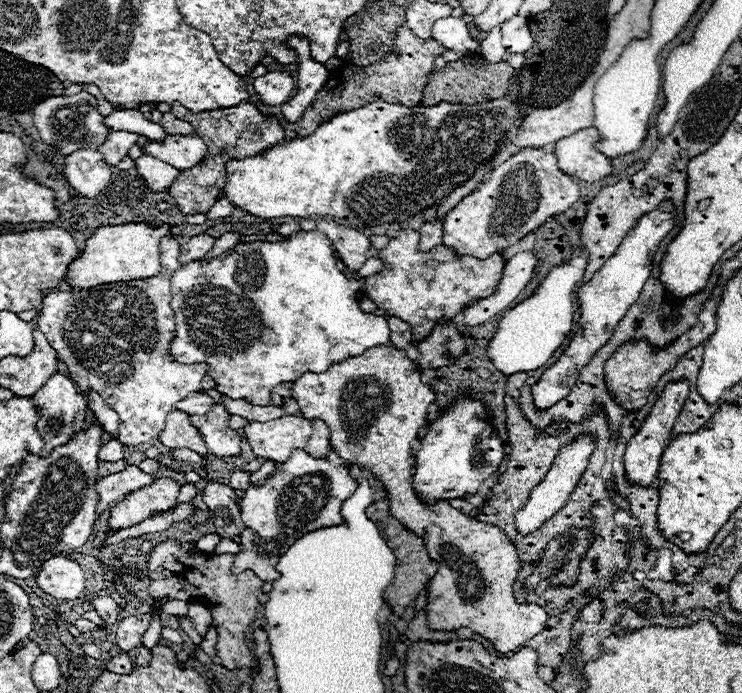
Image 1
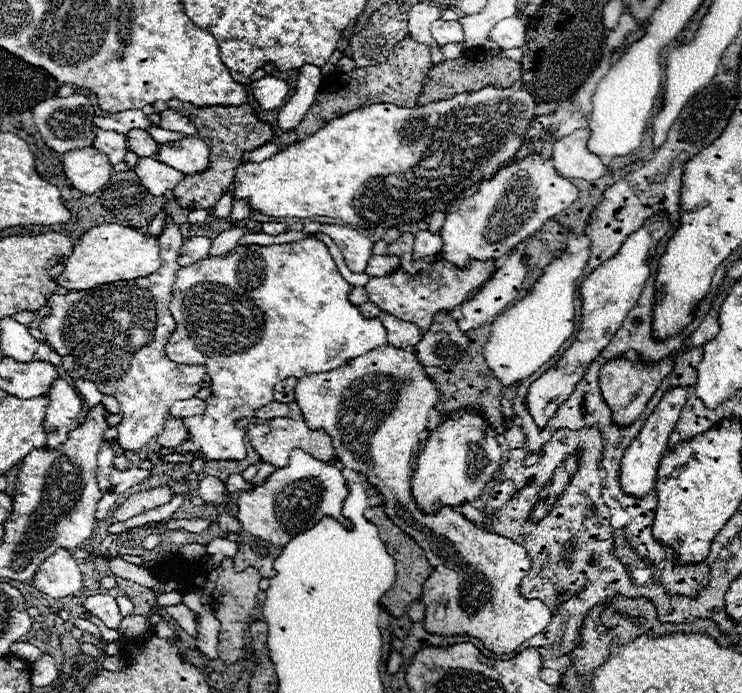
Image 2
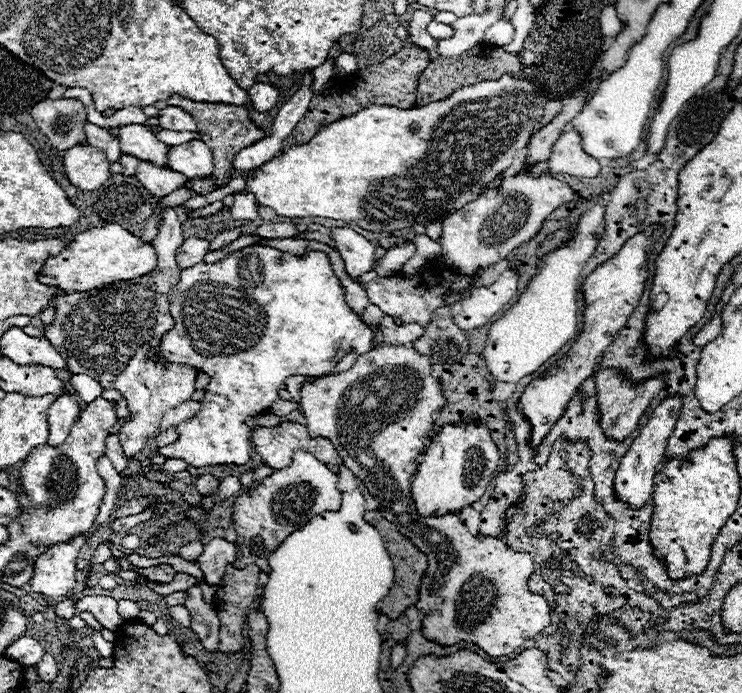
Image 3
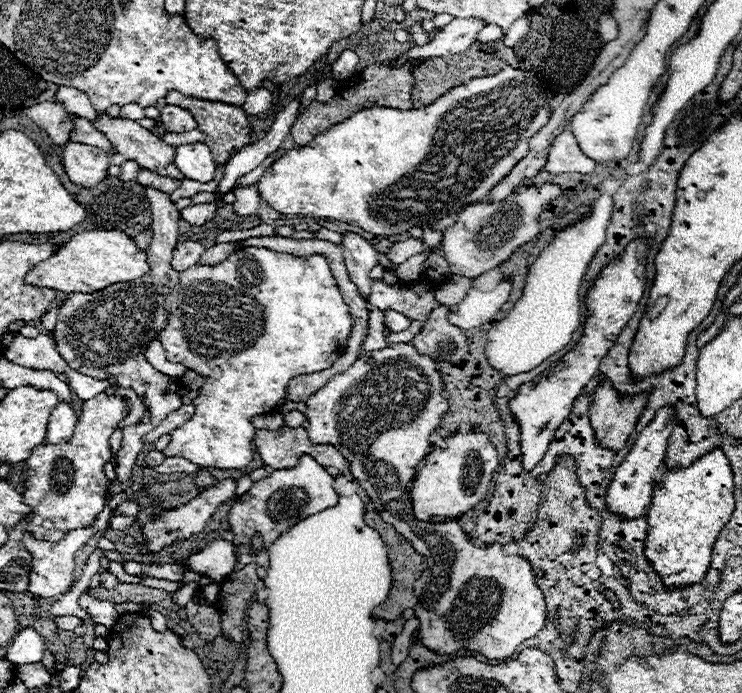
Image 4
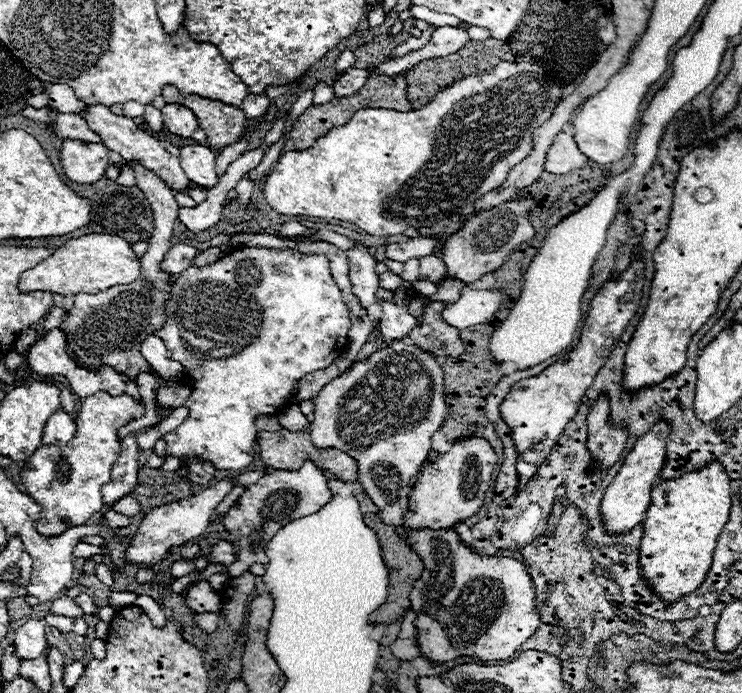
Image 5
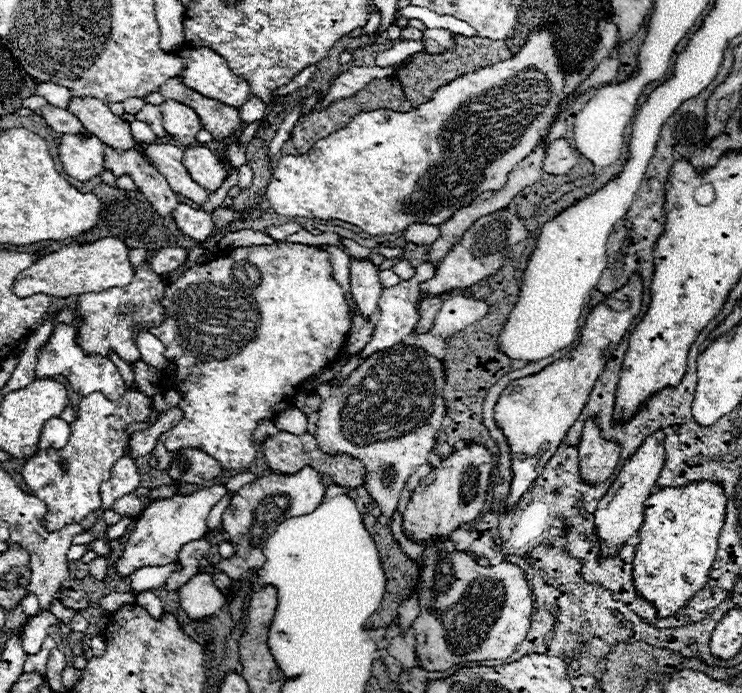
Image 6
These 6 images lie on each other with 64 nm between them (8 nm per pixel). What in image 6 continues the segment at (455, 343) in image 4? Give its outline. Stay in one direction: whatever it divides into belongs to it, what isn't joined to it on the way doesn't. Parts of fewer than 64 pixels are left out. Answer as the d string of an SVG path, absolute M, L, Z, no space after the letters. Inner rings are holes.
M426 294L426 296L422 298L422 302L420 302L420 320L418 320L418 324L416 324L416 330L418 330L418 332L426 332L426 330L432 326L434 318L436 318L436 314L438 314L438 310L440 310L440 306L442 306L442 298L440 298L440 296L430 296L430 294Z

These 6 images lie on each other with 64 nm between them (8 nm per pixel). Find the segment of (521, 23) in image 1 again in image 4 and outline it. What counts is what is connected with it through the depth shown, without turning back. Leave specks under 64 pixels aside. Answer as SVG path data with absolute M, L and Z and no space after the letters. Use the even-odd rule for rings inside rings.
M484 26L478 36L476 36L480 42L492 42L492 40L502 40L502 30L498 26Z

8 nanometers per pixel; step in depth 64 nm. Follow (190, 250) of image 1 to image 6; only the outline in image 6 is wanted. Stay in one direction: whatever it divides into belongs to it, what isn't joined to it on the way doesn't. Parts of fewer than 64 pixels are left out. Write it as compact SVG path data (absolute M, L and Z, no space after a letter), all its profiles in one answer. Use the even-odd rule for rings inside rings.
M162 248L158 250L156 256L150 258L150 268L156 274L166 274L174 268L178 268L186 260L186 250L184 248Z

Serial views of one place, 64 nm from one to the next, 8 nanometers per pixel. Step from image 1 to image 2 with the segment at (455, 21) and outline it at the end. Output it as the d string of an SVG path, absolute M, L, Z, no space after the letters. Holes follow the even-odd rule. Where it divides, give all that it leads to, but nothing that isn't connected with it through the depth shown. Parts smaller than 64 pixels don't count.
M436 20L432 24L432 36L436 38L438 44L446 44L446 42L460 42L462 40L462 30L458 22L444 22L444 20Z

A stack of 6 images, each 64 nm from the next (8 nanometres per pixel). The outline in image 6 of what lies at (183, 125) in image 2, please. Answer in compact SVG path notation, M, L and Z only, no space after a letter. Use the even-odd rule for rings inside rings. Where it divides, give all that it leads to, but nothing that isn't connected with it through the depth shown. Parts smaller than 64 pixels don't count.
M166 100L160 104L162 110L162 122L166 132L182 146L194 146L196 144L196 134L204 128L198 114L176 100Z

